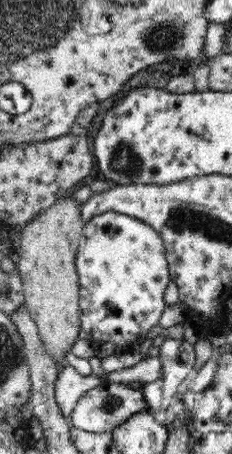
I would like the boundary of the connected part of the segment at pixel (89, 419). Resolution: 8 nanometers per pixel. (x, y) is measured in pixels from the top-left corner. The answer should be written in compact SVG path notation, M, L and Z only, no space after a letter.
M110 382L90 389L73 407L70 417L70 425L75 428L97 433L112 433L123 421L127 421L133 413L145 411L145 402L140 390L133 390L123 384Z

